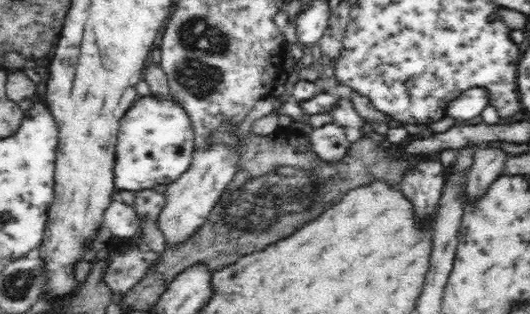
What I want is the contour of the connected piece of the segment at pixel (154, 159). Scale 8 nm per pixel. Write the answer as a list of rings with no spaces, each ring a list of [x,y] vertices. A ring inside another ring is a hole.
[[[151,95],[147,97],[139,96],[119,122],[113,169],[114,186],[117,191],[139,191],[145,188],[153,189],[154,185],[169,185],[173,181],[177,181],[191,166],[195,154],[193,126],[186,111],[178,103],[175,103],[172,98],[163,101]]]

